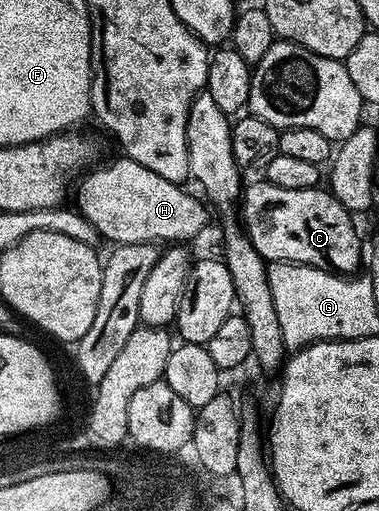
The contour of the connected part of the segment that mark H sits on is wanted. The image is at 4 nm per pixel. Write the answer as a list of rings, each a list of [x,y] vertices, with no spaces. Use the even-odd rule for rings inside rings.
[[[118,156],[107,166],[97,166],[87,169],[77,183],[76,209],[96,228],[99,239],[107,238],[110,244],[119,246],[149,242],[186,244],[205,228],[207,203],[201,197],[193,198],[179,183],[164,180],[152,168],[144,168],[144,164],[136,164],[136,160],[125,156]]]

